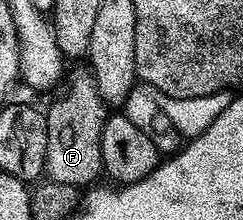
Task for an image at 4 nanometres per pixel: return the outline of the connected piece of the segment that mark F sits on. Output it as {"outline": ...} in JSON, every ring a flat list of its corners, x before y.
{"outline":[[90,67,75,68,62,77,59,97,45,108,47,117,46,175,57,183,91,186,103,172,101,130,109,115]]}

